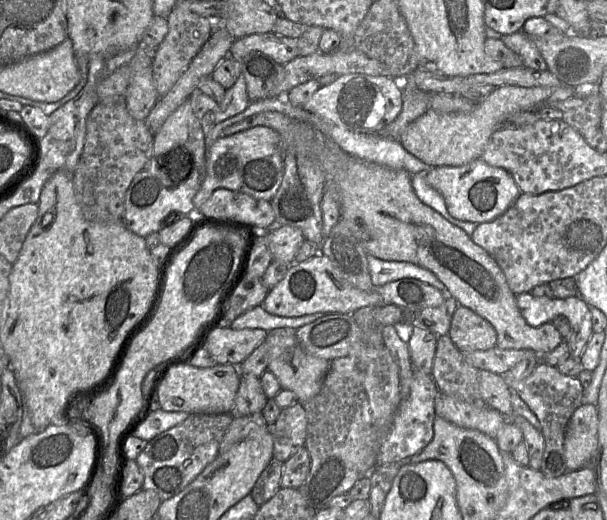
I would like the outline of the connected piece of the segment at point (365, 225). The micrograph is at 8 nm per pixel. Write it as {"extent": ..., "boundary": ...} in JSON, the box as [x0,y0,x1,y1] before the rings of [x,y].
{"extent":[222,111,565,356],"boundary":[[[265,111],[251,115],[226,127],[222,135],[229,136],[254,126],[267,126],[277,131],[282,139],[284,152],[288,150],[295,155],[315,155],[326,174],[326,181],[334,183],[335,195],[340,206],[340,218],[346,222],[347,228],[359,241],[367,255],[385,261],[410,262],[431,271],[445,285],[448,294],[455,298],[459,305],[473,310],[492,324],[497,332],[497,347],[514,350],[528,349],[542,356],[565,340],[551,322],[535,327],[527,324],[518,309],[516,295],[509,288],[496,261],[483,248],[475,244],[466,232],[420,201],[413,190],[412,175],[408,171],[359,160],[344,152],[334,142],[328,141],[309,123],[298,121],[280,112]]]}

